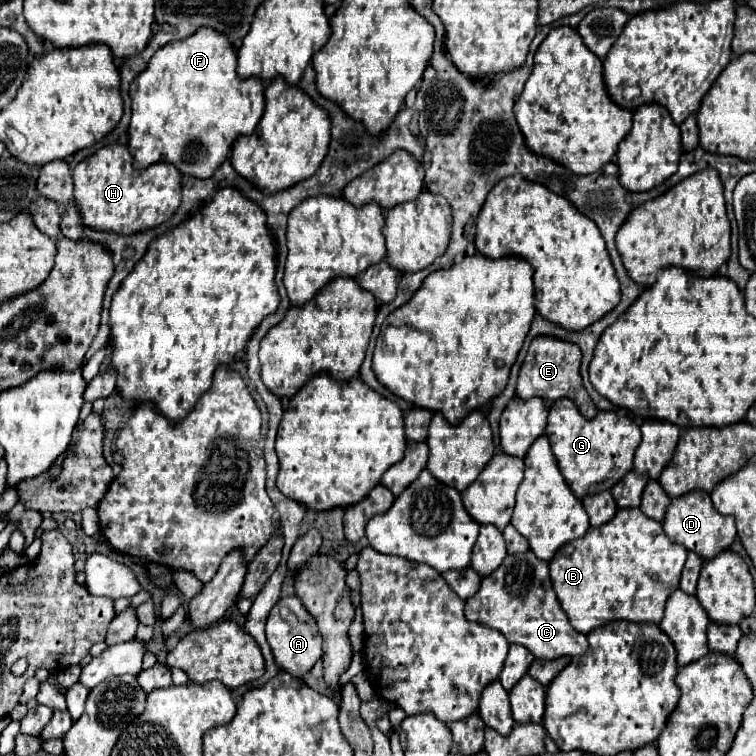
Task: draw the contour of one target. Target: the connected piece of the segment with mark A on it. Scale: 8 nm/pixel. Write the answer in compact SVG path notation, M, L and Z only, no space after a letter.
M281 600L275 610L271 610L271 618L267 620L267 640L271 644L271 650L273 650L273 656L275 656L275 662L281 670L289 672L293 678L301 680L313 666L317 660L321 660L323 656L323 638L321 634L317 632L317 626L315 626L315 620L305 612L303 606L299 606L299 600L297 600L297 608L289 608L289 612L293 616L297 616L297 622L295 624L289 624L283 620L281 616L281 608L285 606L287 600Z

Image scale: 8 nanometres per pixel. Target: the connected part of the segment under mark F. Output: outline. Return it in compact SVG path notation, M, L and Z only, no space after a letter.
M199 28L193 36L185 38L185 40L179 40L179 42L173 42L173 44L167 44L163 46L149 62L147 70L143 70L143 74L139 74L139 78L135 78L135 82L131 82L131 90L129 90L129 96L131 96L131 124L129 124L129 152L133 156L133 164L137 170L145 170L147 166L151 164L157 164L157 162L169 162L173 166L177 166L177 170L185 176L193 176L193 178L199 178L199 180L207 180L215 174L215 170L227 160L229 156L229 150L231 150L231 144L239 138L239 136L249 136L255 132L257 124L259 124L259 118L263 116L263 110L265 110L265 96L263 96L263 84L257 80L257 78L239 78L237 76L237 56L231 48L231 44L227 42L227 38L223 38L223 34L215 34L215 30L211 28Z

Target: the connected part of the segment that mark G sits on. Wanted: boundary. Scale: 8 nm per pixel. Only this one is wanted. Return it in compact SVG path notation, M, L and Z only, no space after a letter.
M561 398L551 404L545 436L551 442L557 466L577 498L607 492L633 468L633 456L639 446L639 424L621 412L599 412L593 420L579 414L575 402Z

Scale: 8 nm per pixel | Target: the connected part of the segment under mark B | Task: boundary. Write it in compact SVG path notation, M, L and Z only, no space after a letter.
M627 508L619 510L611 522L597 528L589 528L589 532L583 538L577 538L575 542L563 546L549 564L551 584L565 616L569 618L571 626L581 634L589 634L597 626L615 620L659 624L665 612L667 598L679 588L685 558L687 550L671 542L667 534L663 534L659 522L647 518L639 508Z

